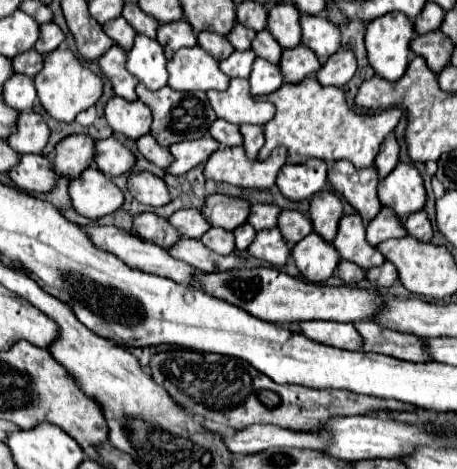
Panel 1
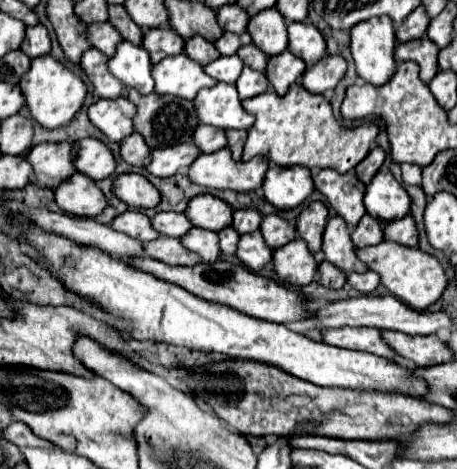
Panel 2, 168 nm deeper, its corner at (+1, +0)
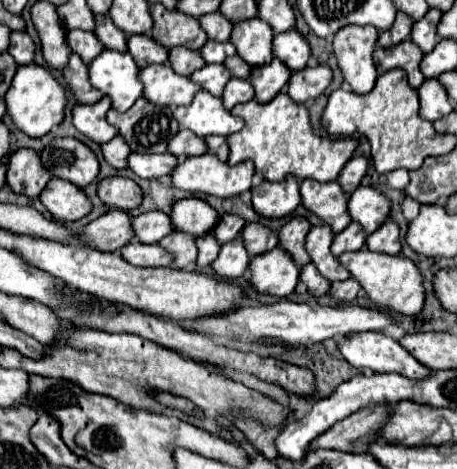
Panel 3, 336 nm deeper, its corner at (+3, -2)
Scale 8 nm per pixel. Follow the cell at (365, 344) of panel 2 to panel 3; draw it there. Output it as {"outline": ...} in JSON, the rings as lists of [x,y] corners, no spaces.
{"outline":[[[352,333],[338,343],[342,357],[354,367],[368,367],[376,373],[400,373],[410,379],[424,379],[428,367],[418,363],[398,341],[384,333]]]}

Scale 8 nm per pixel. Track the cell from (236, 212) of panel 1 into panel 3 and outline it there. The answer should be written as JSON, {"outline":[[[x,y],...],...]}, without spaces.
{"outline":[[[190,197],[190,199],[180,199],[174,203],[170,219],[174,229],[200,237],[210,233],[216,227],[216,221],[220,219],[220,215],[206,201],[198,197]]]}

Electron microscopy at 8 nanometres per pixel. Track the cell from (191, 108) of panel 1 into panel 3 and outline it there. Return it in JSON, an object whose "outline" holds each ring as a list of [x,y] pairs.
{"outline":[[[140,97],[128,111],[118,113],[116,109],[110,109],[106,119],[110,125],[114,125],[120,135],[126,139],[130,149],[134,153],[166,153],[168,141],[178,133],[180,123],[174,119],[174,107],[160,107],[150,103],[146,97]]]}

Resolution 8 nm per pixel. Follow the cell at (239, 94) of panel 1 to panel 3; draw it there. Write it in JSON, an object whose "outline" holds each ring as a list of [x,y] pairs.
{"outline":[[[198,91],[190,105],[176,107],[174,111],[178,123],[200,137],[208,135],[232,135],[244,127],[242,117],[234,117],[226,107],[222,97],[214,97],[208,91]]]}

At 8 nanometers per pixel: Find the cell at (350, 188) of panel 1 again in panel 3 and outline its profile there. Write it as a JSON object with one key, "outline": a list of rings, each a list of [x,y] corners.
{"outline":[[[316,179],[300,181],[300,195],[304,207],[314,211],[334,233],[344,231],[352,221],[348,215],[348,195],[342,191],[338,181],[320,183]]]}

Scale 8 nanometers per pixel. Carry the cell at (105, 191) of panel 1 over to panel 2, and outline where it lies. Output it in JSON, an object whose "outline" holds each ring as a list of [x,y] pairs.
{"outline":[[[74,173],[70,179],[58,185],[54,189],[54,201],[64,213],[76,217],[96,217],[108,205],[96,183],[82,173]]]}

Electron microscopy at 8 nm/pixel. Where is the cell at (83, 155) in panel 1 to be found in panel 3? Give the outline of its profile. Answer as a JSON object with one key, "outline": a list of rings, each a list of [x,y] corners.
{"outline":[[[18,149],[8,159],[8,185],[30,199],[38,197],[52,177],[54,175],[42,165],[40,153],[34,149]]]}

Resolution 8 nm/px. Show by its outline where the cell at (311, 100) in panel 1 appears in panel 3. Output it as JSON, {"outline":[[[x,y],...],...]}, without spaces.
{"outline":[[[278,93],[270,103],[258,103],[256,99],[240,103],[232,109],[232,115],[244,117],[246,125],[242,131],[228,137],[228,165],[250,159],[256,165],[256,173],[268,181],[284,181],[286,175],[296,175],[298,179],[312,177],[316,181],[336,181],[358,147],[358,141],[350,137],[328,139],[318,135],[312,129],[308,107],[304,103],[294,103],[288,93]]]}

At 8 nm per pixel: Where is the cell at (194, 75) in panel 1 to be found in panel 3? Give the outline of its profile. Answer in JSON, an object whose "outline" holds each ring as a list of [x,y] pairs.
{"outline":[[[170,63],[148,65],[140,71],[144,97],[156,105],[188,105],[202,89],[190,77],[178,75]]]}

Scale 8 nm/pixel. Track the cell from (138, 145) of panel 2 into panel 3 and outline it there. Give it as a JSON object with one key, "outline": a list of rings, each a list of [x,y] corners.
{"outline":[[[116,135],[112,141],[102,145],[102,153],[104,159],[116,167],[116,169],[126,169],[128,167],[128,155],[130,155],[130,147],[128,143],[124,143],[122,135]]]}

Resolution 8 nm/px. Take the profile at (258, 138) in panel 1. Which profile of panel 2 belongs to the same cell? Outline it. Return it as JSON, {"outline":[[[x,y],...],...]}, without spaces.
{"outline":[[[226,131],[226,137],[228,137],[226,147],[232,149],[232,157],[240,159],[242,157],[242,147],[244,147],[244,141],[246,141],[246,131]]]}

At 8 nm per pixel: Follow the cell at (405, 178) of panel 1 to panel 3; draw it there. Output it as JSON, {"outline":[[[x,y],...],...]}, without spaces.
{"outline":[[[372,185],[358,187],[348,201],[348,211],[354,221],[358,221],[366,233],[376,231],[390,215],[392,201],[380,189]]]}

